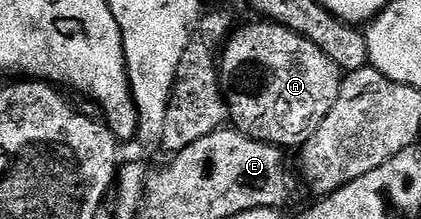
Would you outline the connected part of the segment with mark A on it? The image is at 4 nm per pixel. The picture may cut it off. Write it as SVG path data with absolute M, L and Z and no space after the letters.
M257 20L250 26L238 25L225 40L219 54L219 73L229 106L232 125L241 134L260 142L269 142L272 146L282 148L300 148L312 134L317 131L318 124L335 108L335 100L339 100L343 72L332 60L311 40L291 32L286 26L268 20Z

